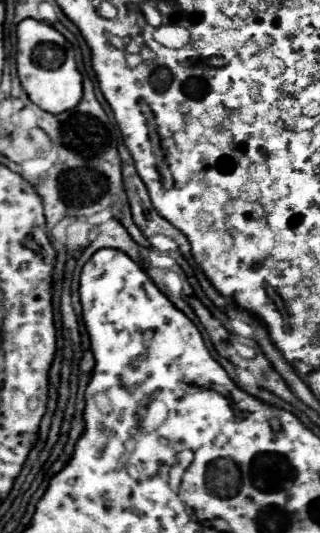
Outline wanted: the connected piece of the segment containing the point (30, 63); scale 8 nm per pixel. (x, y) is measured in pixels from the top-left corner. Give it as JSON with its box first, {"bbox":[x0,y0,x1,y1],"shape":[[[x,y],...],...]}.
{"bbox":[17,18,83,114],"shape":[[[27,18],[17,24],[17,72],[29,100],[49,114],[61,114],[79,104],[83,86],[71,44],[49,24]]]}

